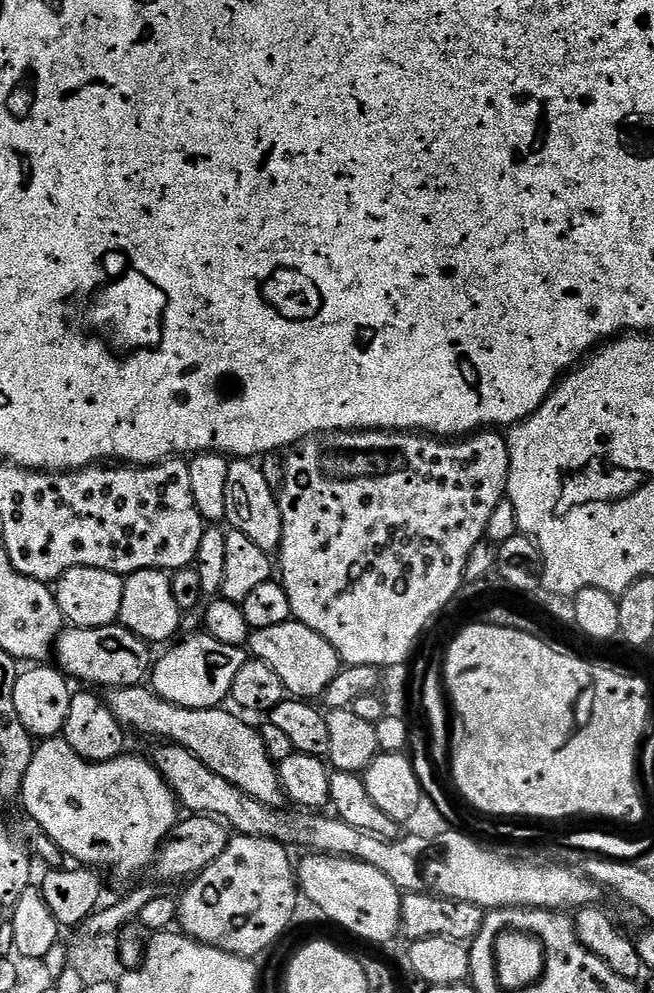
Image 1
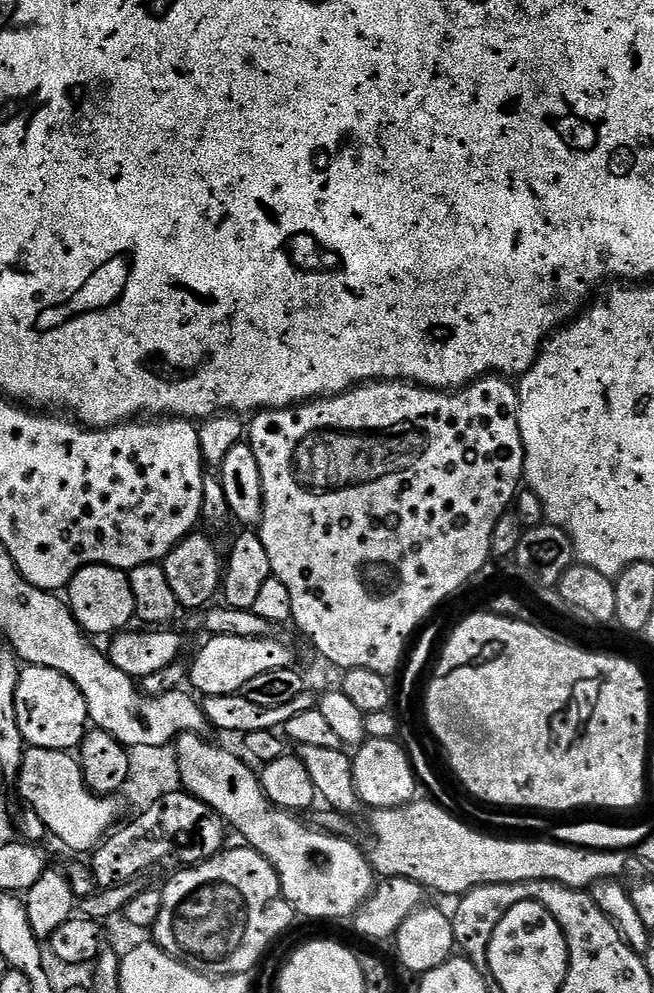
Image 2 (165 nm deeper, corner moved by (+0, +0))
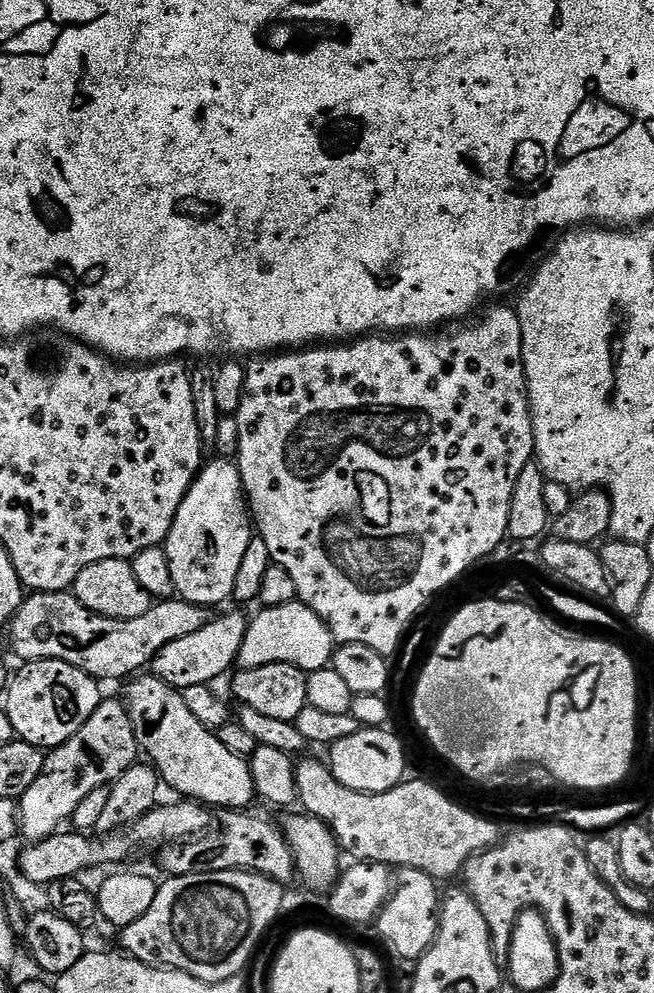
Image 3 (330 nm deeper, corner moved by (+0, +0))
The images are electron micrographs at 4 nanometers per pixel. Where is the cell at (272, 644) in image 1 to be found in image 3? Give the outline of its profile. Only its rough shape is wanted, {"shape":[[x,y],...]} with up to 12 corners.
{"shape":[[71,591],[32,592],[6,635],[21,661],[97,682],[143,673],[208,624],[179,598],[110,620]]}

